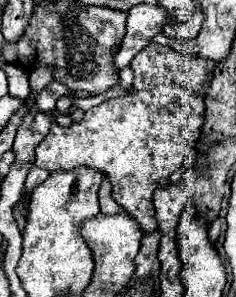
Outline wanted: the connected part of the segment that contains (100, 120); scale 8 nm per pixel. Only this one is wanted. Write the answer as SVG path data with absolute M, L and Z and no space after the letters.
M150 43L136 53L130 67L134 71L134 93L88 109L72 127L52 123L50 133L36 149L36 165L48 171L68 171L78 165L102 169L110 179L112 199L140 223L144 233L150 233L158 229L152 193L169 183L170 175L164 173L174 173L182 165L196 167L196 145L206 111L204 95L214 63Z

